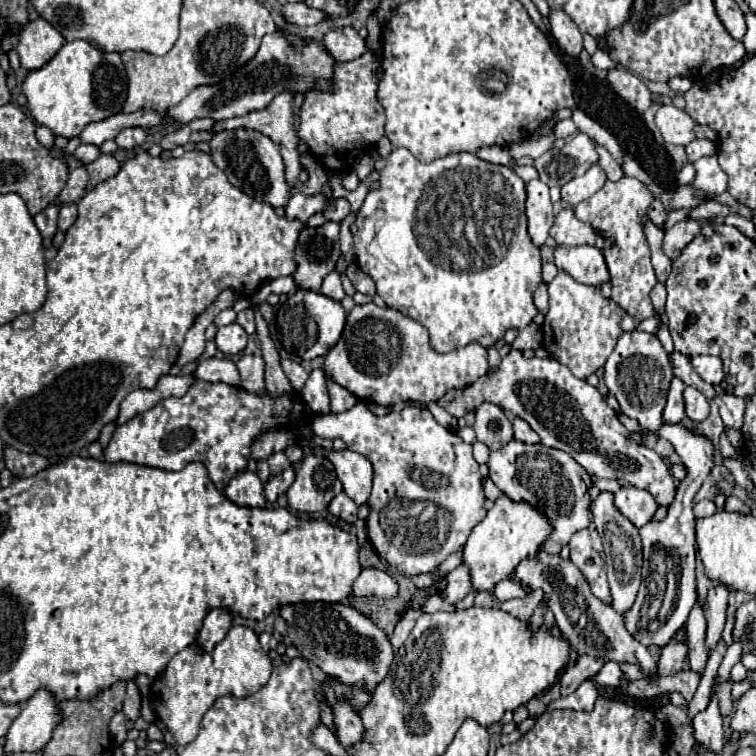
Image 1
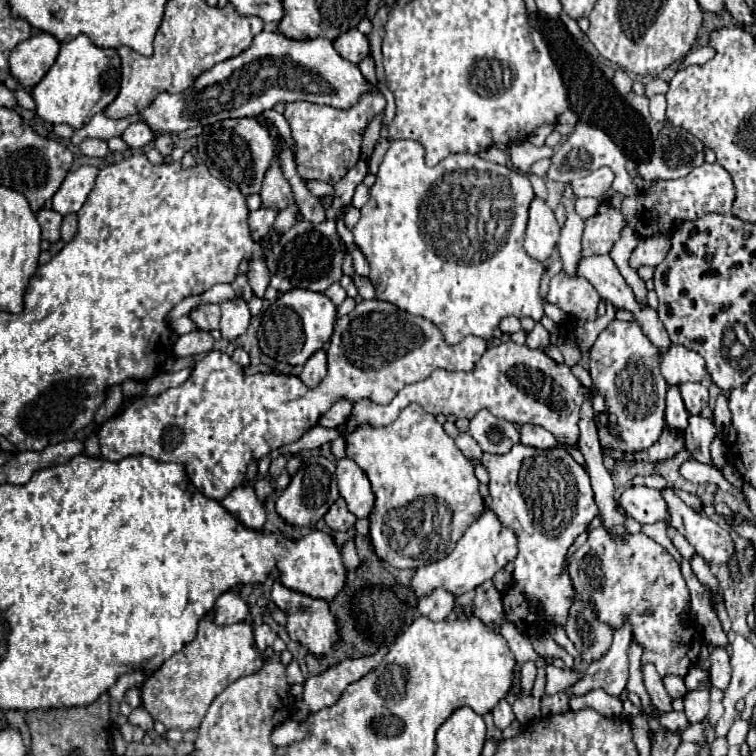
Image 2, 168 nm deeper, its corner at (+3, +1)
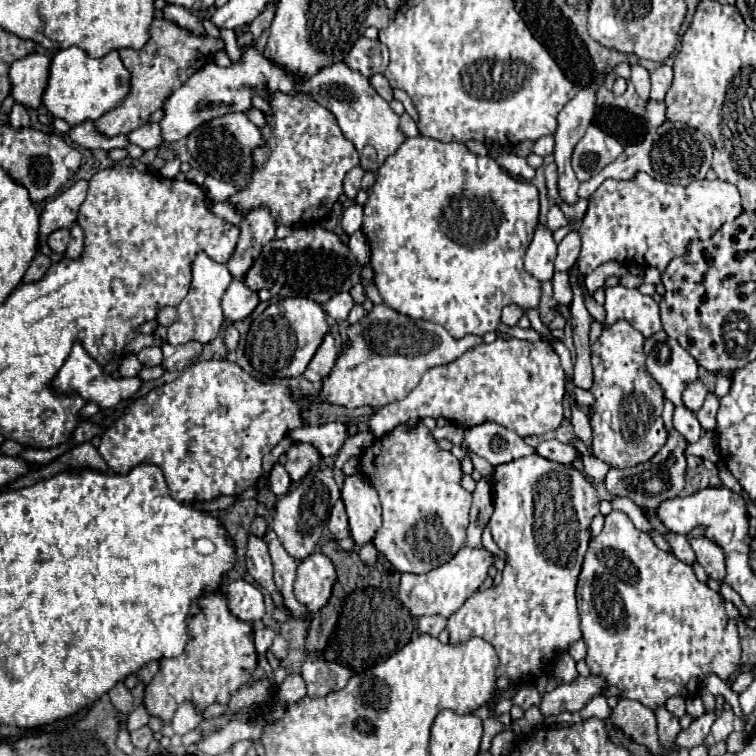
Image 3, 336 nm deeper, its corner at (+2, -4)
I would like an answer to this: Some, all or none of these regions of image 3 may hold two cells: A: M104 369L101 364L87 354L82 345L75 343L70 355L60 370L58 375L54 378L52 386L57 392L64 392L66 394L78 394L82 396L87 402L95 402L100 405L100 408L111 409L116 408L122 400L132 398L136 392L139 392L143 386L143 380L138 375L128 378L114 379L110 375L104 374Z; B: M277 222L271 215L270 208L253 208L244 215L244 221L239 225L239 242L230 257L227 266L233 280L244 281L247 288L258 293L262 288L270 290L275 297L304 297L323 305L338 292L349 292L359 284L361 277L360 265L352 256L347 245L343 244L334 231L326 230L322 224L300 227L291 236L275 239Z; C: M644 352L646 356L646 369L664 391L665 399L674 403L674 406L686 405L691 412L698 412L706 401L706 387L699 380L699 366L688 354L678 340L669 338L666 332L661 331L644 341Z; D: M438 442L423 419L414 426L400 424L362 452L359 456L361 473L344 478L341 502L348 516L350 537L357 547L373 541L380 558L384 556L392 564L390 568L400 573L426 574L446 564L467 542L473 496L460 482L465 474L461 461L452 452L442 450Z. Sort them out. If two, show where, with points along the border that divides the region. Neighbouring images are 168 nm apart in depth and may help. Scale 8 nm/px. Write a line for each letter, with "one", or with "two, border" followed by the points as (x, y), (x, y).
A: one
B: two, border (275, 239), (272, 239), (262, 249), (245, 273), (244, 281)
C: two, border (698, 379), (692, 381), (683, 390), (683, 404)
D: two, border (361, 473), (369, 479), (377, 492), (381, 506), (382, 523), (373, 535), (373, 540)

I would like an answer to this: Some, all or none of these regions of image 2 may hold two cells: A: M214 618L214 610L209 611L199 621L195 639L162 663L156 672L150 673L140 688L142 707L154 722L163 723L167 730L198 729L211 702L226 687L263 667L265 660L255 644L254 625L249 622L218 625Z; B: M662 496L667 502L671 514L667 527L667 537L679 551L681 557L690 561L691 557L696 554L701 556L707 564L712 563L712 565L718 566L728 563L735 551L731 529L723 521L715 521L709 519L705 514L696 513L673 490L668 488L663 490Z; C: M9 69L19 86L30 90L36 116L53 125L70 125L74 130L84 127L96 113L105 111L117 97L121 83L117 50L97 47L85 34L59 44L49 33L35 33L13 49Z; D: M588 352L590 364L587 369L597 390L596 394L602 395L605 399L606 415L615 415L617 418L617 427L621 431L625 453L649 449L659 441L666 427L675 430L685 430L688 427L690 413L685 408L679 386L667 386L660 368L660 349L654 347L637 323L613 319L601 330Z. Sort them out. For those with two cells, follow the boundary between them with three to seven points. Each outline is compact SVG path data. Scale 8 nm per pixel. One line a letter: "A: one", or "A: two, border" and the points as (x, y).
A: one
B: two, border (668, 525), (670, 524), (696, 553)
C: two, border (60, 44), (52, 64), (44, 75), (29, 89)
D: two, border (668, 386), (665, 393), (664, 411), (664, 421), (667, 426)

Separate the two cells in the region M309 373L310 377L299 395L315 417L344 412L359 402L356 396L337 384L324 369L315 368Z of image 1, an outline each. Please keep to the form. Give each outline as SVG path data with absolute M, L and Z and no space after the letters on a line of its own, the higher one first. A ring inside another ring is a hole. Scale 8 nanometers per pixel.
M315 368L309 373L310 377L299 395L315 417L328 415L331 413L330 397L327 392L324 369Z
M325 373L325 380L327 392L330 397L331 413L344 412L359 402L359 399L353 396L349 390L346 390L341 384L337 384L331 374Z

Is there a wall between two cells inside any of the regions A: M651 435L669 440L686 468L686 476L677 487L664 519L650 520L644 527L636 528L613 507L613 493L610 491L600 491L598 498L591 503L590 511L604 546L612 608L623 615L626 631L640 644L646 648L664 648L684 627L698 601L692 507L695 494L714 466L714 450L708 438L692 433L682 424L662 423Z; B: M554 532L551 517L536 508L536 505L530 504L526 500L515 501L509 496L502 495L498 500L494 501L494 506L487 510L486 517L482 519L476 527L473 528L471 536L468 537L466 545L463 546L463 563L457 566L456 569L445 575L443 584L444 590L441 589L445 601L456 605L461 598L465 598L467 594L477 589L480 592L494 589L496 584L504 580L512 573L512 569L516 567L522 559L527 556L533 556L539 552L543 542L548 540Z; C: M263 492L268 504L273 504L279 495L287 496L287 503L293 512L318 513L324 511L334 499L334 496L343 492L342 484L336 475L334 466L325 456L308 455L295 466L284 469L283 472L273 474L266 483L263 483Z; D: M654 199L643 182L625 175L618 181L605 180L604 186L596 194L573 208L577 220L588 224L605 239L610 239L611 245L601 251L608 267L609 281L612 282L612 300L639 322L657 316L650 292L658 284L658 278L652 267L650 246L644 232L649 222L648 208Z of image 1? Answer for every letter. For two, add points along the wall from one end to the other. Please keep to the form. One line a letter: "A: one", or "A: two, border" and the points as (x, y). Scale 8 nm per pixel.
A: two, border (639, 528), (638, 533), (642, 550), (641, 580), (633, 602), (622, 614)
B: two, border (463, 563), (469, 568), (473, 588)
C: two, border (295, 466), (294, 478), (286, 493)
D: one

